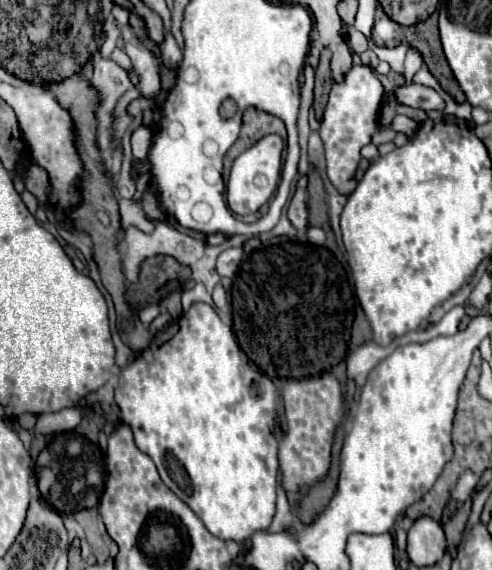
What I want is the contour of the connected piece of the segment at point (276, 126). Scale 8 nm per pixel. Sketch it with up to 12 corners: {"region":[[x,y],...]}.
{"region":[[257,109],[243,113],[239,139],[225,155],[233,159],[267,133],[287,139],[281,119]]}

